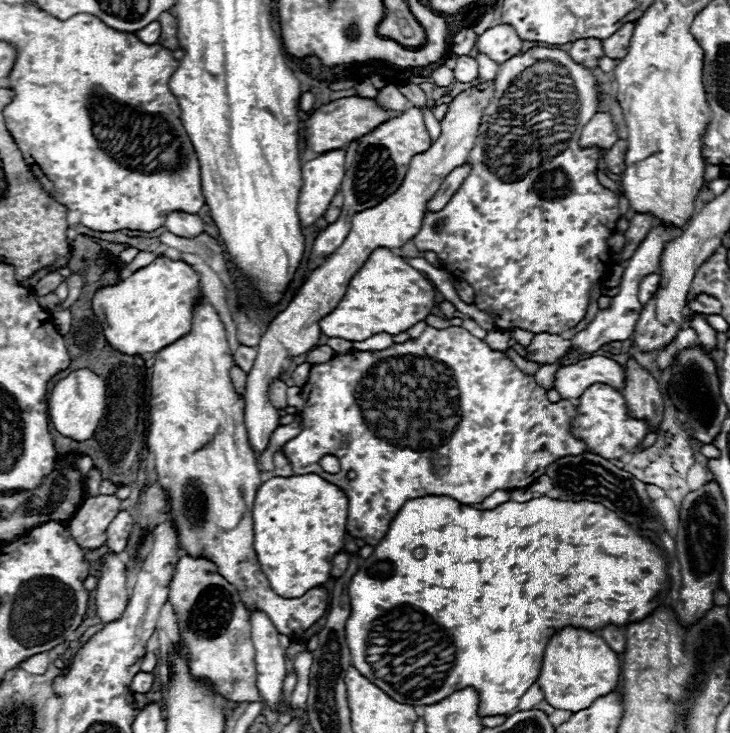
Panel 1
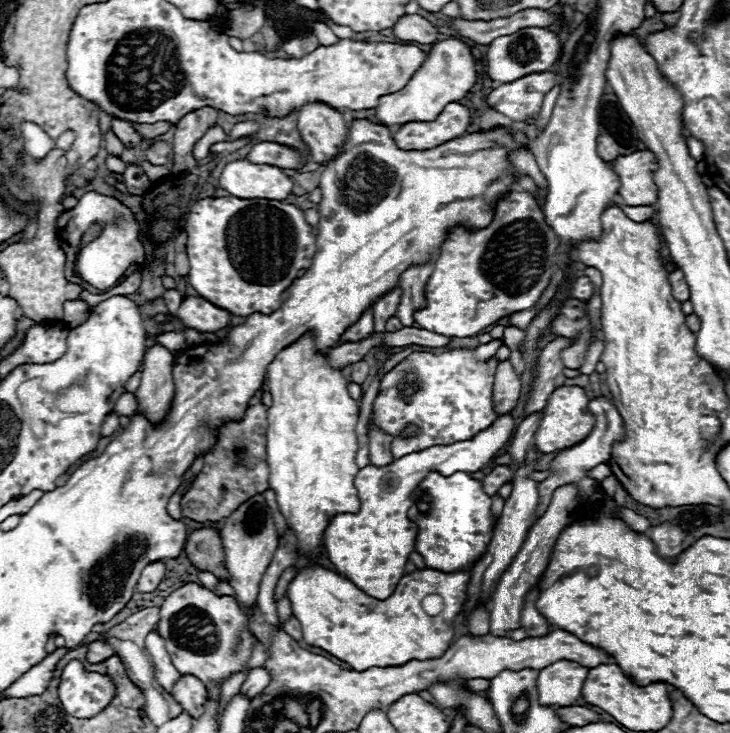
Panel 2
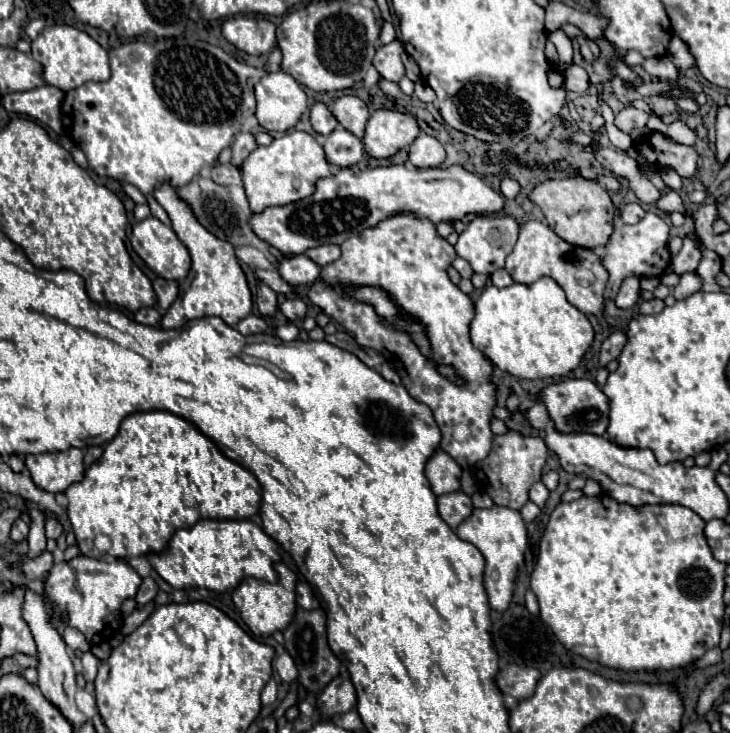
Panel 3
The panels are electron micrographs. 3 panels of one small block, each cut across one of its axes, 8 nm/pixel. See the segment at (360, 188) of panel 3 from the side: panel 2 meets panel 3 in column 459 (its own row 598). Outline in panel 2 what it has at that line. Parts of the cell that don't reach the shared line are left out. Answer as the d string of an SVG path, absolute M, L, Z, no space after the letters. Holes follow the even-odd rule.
M186 584L172 592L160 606L156 632L166 642L166 652L180 674L196 676L208 690L208 698L218 696L214 684L222 684L232 674L244 670L252 656L256 638L246 626L246 616L230 596L216 596L200 584Z

